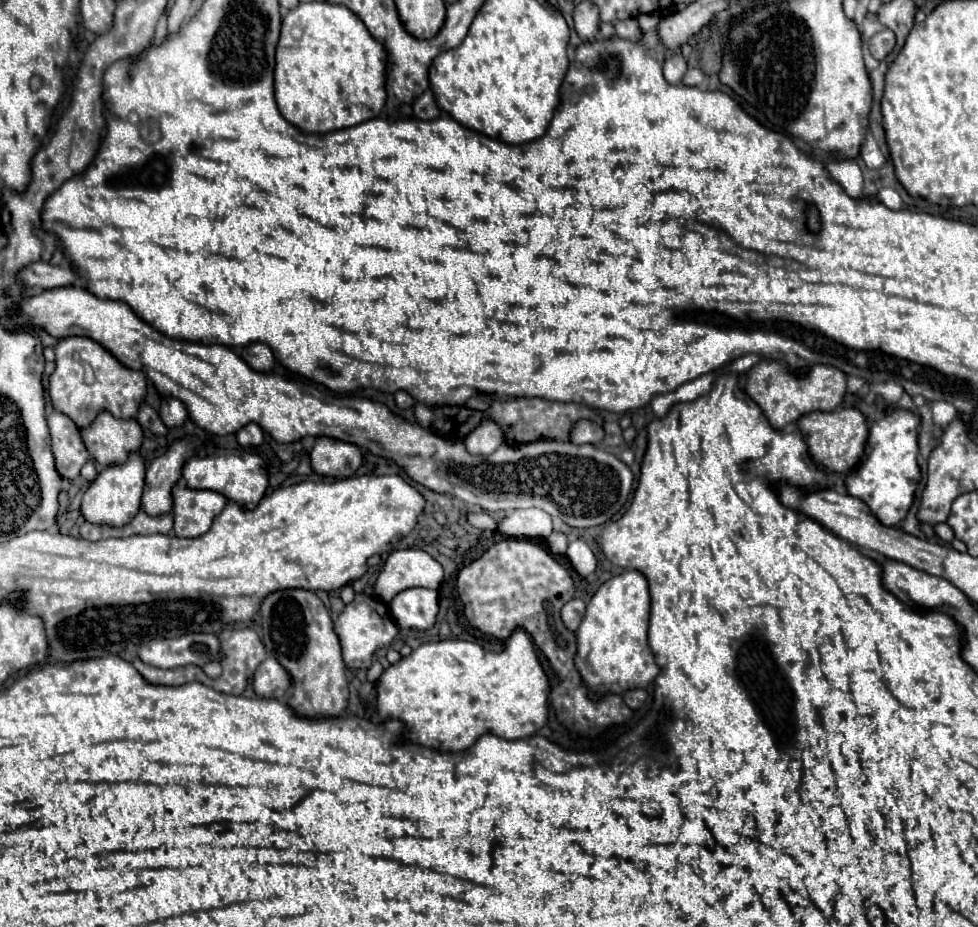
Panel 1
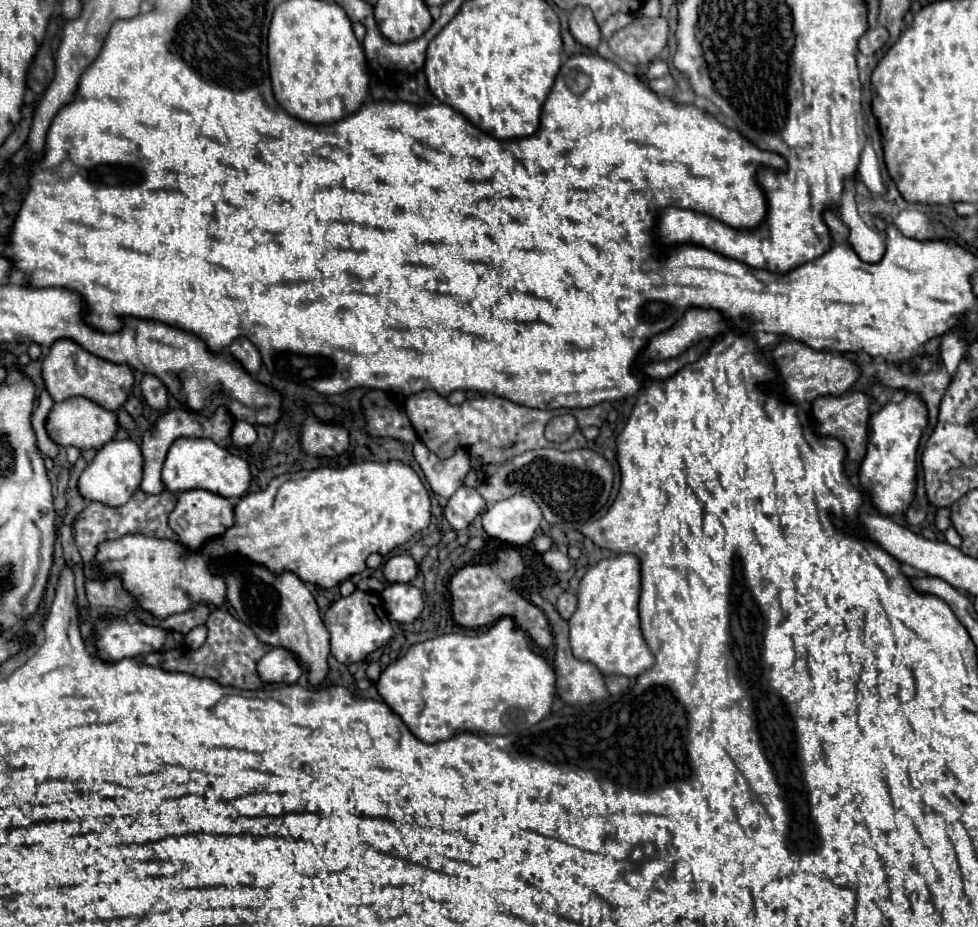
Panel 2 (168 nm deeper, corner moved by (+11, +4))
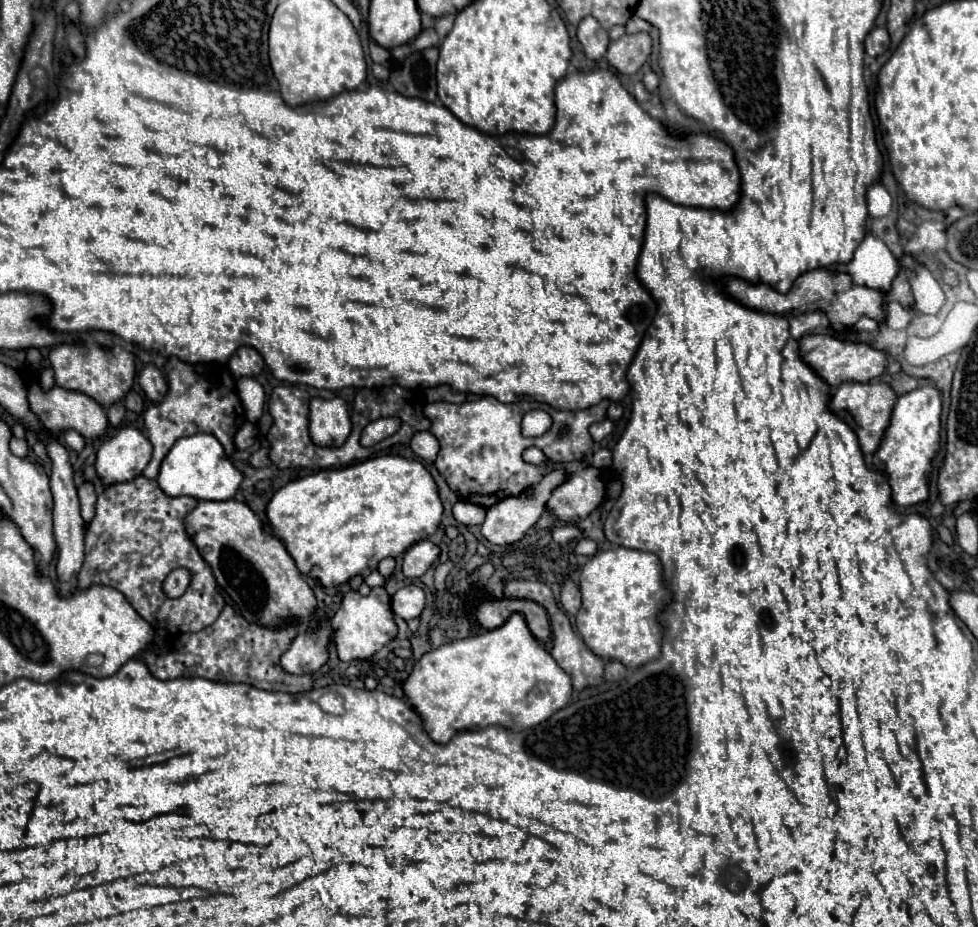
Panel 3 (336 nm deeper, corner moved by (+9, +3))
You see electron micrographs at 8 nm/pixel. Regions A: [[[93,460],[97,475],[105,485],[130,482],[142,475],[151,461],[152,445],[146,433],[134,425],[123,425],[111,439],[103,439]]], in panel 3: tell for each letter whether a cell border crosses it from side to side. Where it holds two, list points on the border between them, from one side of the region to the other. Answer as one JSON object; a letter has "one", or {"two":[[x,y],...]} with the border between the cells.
{"A":"one"}

